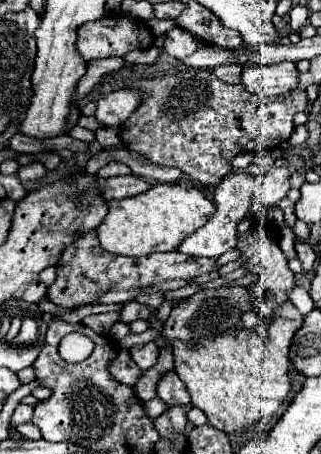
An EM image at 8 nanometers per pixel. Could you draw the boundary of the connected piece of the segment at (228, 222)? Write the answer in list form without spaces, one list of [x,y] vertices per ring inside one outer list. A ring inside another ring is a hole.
[[[228,174],[214,190],[214,202],[216,202],[216,212],[214,216],[208,220],[208,224],[204,224],[202,228],[198,228],[192,236],[188,236],[184,240],[184,244],[178,246],[178,252],[186,254],[186,256],[208,256],[208,258],[218,258],[224,252],[232,250],[238,242],[238,222],[248,214],[250,210],[250,200],[252,194],[258,186],[256,176],[252,174]]]

